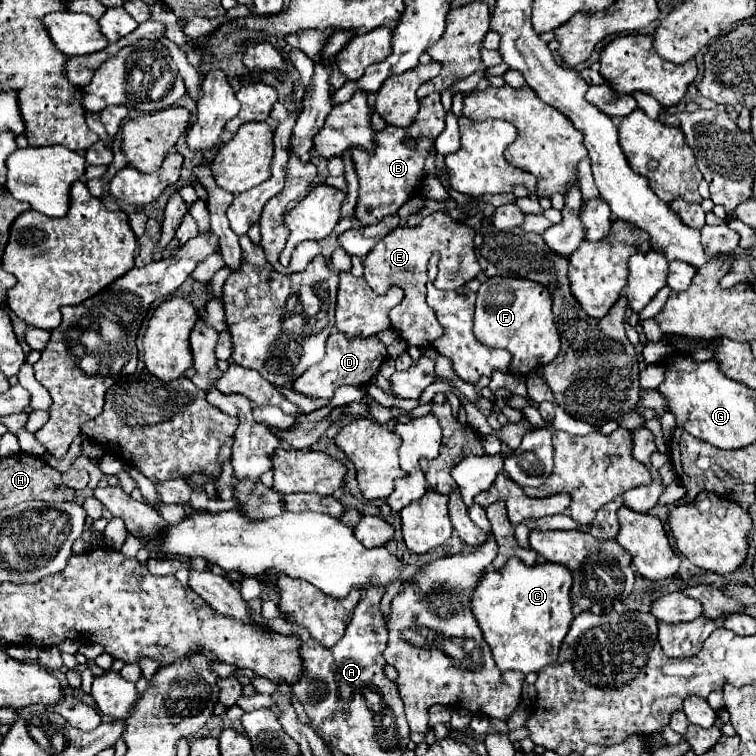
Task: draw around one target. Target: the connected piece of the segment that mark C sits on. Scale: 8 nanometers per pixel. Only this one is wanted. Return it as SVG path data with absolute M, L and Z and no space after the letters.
M511 557L501 571L487 571L481 577L473 597L473 613L501 671L513 669L527 675L555 661L573 621L571 585L573 575L565 565L527 567L519 557Z

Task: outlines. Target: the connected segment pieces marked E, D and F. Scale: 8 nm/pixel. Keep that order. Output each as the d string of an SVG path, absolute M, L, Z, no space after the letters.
M437 211L423 219L417 227L399 227L391 231L383 241L379 241L365 257L365 281L375 293L385 293L391 285L399 285L405 291L403 301L389 311L391 327L401 335L407 345L427 347L439 337L441 325L433 313L433 309L425 301L425 283L427 283L427 261L433 251L439 253L439 287L443 289L457 289L463 287L467 281L475 279L481 271L479 261L473 249L475 231L459 221L451 219L447 213Z
M335 331L327 339L327 353L325 353L323 361L319 361L311 369L307 369L307 373L303 373L293 383L293 389L297 393L311 397L311 399L317 399L317 397L331 399L333 391L341 385L365 385L365 383L369 383L377 375L385 357L387 357L387 349L377 337L355 337L355 341L349 341L347 337L343 337L343 333Z
M495 277L479 287L475 303L475 337L483 345L497 345L511 353L509 371L513 375L529 375L551 363L559 353L559 333L551 313L551 295L545 285L527 279Z

